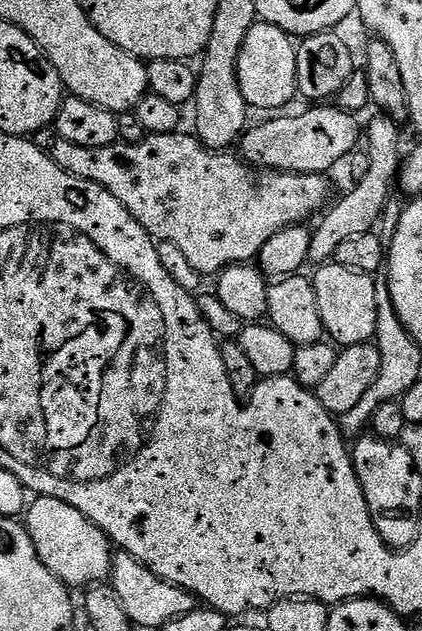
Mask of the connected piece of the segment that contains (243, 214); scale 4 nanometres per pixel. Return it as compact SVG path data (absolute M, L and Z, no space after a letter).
M43 129L37 131L35 141L40 147L47 147L49 157L71 176L79 176L107 188L107 192L111 192L111 196L115 196L115 200L119 200L119 204L123 204L123 208L127 208L127 212L143 224L154 240L175 244L175 248L179 248L179 252L183 252L183 257L190 262L191 268L203 276L216 276L228 266L252 263L271 236L283 232L283 228L288 226L308 223L312 214L320 215L326 209L330 201L330 179L326 175L292 174L286 170L267 169L258 172L236 153L210 150L192 133L185 133L150 134L138 142L118 140L110 146L82 148L79 144L71 144L71 140L51 137L50 131Z

